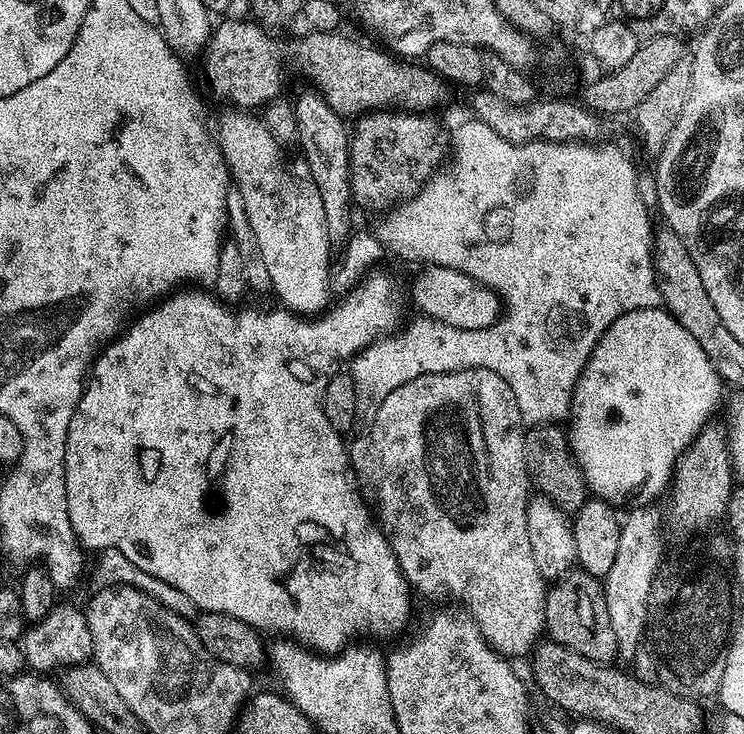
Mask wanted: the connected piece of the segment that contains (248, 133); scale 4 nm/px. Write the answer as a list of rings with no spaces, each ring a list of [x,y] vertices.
[[[232,110],[229,116],[221,118],[218,143],[231,183],[235,191],[242,194],[242,206],[246,206],[246,218],[250,218],[254,238],[258,238],[260,257],[262,262],[266,262],[272,292],[280,299],[277,301],[288,311],[309,318],[325,311],[330,304],[330,241],[326,230],[326,210],[322,207],[318,186],[314,186],[312,175],[308,173],[308,165],[299,159],[287,160],[284,157],[285,145],[277,139],[263,119],[244,110]]]

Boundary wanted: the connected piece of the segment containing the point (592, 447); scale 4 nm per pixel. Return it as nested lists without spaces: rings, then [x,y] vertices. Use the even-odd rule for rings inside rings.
[[[663,307],[639,308],[633,312],[627,312],[619,316],[607,330],[602,334],[602,338],[594,346],[590,358],[586,362],[584,369],[580,371],[580,377],[576,383],[576,388],[572,392],[572,406],[570,409],[570,421],[572,425],[567,425],[568,445],[572,447],[572,457],[578,462],[578,466],[584,475],[584,481],[588,484],[589,493],[597,500],[605,500],[613,506],[628,504],[627,506],[648,506],[652,500],[661,495],[666,484],[666,478],[674,473],[677,460],[686,449],[692,445],[693,438],[698,435],[703,428],[713,419],[712,411],[720,404],[720,399],[724,396],[726,384],[721,380],[714,366],[711,365],[710,358],[706,356],[706,351],[695,341],[694,335],[680,325],[674,317]]]

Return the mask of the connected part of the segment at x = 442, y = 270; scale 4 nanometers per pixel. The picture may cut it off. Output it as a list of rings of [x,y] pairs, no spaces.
[[[429,265],[422,270],[412,284],[412,300],[421,315],[458,329],[484,329],[499,320],[502,312],[500,297],[472,276],[452,267],[436,265]]]

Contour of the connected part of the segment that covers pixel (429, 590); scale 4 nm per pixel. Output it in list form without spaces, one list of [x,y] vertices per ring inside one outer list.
[[[463,368],[457,372],[419,376],[406,382],[406,386],[398,386],[394,394],[386,394],[386,398],[374,414],[374,422],[370,427],[363,429],[360,437],[350,444],[350,459],[352,472],[356,476],[356,486],[365,504],[374,513],[376,523],[384,531],[389,546],[394,550],[394,558],[398,562],[400,572],[408,579],[409,585],[419,595],[421,592],[424,596],[444,596],[449,592],[454,599],[461,600],[465,604],[463,607],[467,615],[479,626],[488,645],[505,658],[527,657],[545,631],[546,581],[534,563],[534,550],[530,550],[530,534],[526,534],[526,506],[530,499],[530,481],[524,457],[525,431],[526,426],[518,414],[518,402],[514,402],[510,386],[506,386],[506,382],[498,378],[498,374],[485,368]]]

